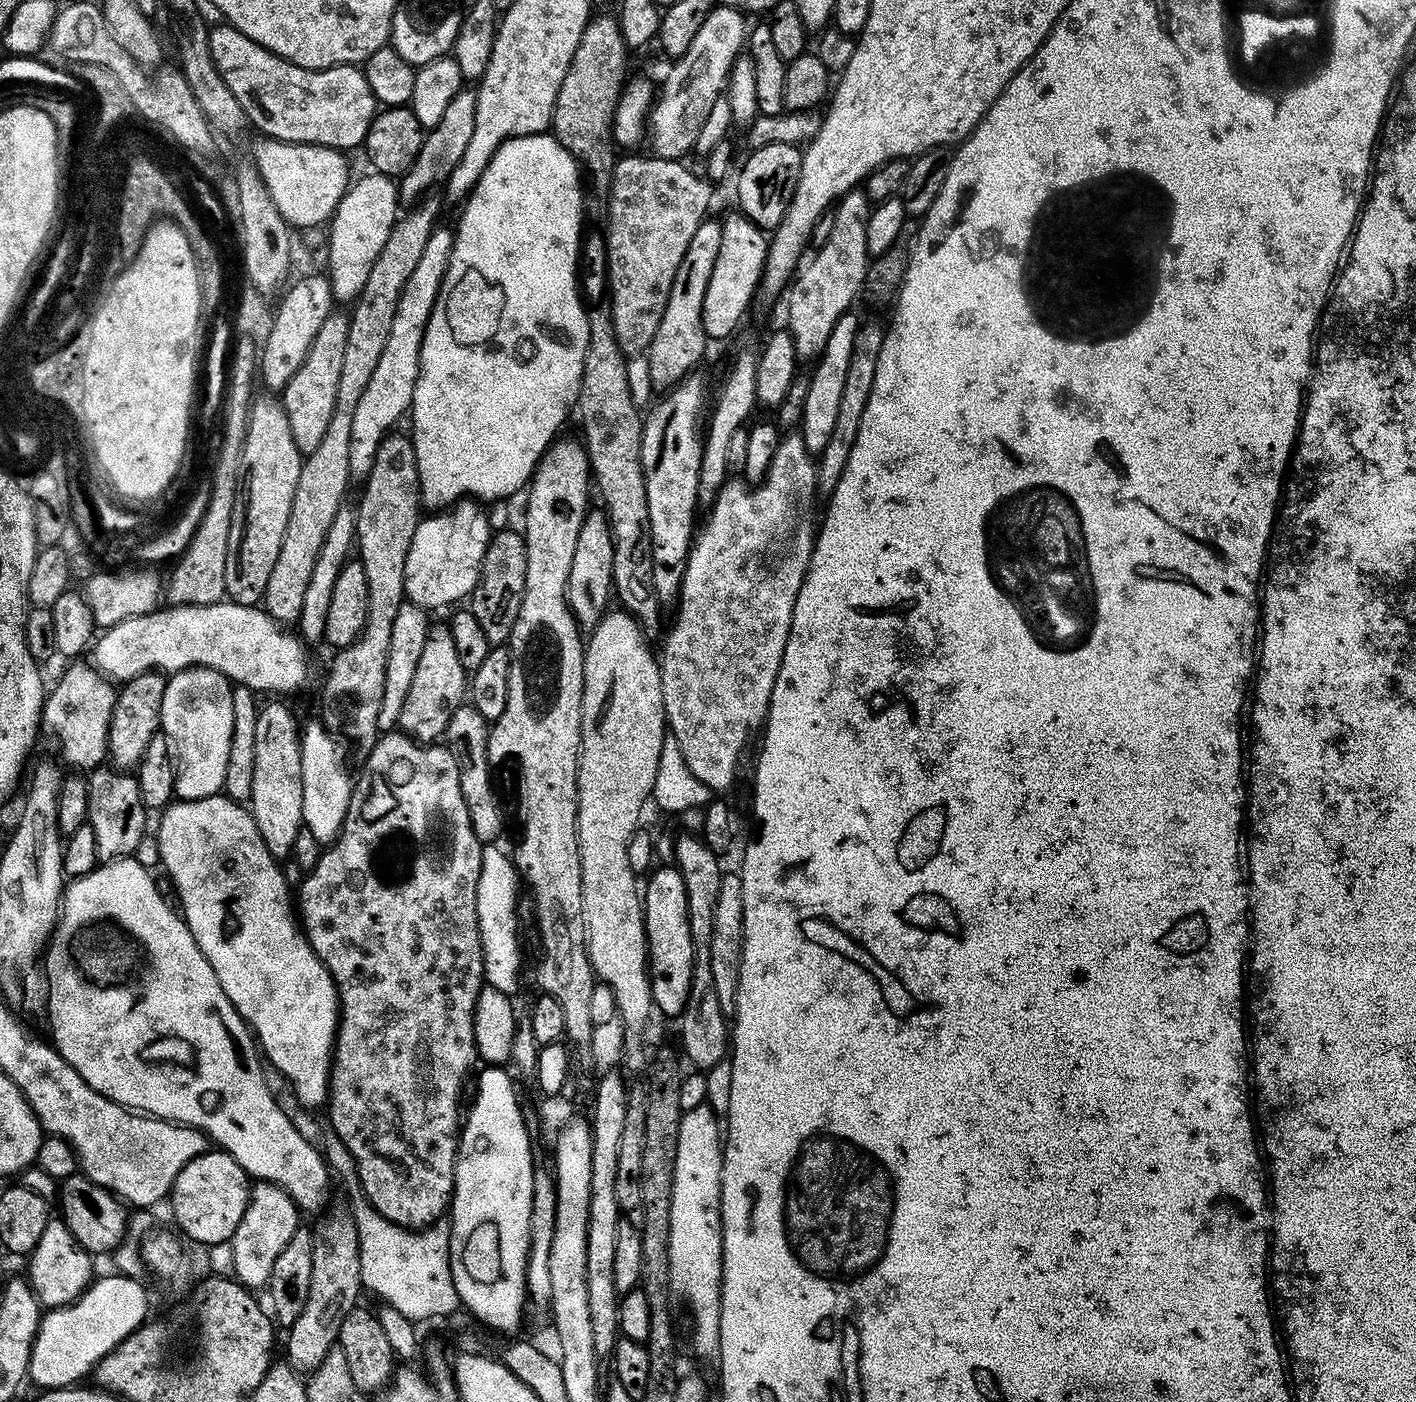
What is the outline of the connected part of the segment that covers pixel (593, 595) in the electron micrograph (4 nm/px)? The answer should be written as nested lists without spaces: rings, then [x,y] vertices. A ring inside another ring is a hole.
[[[589,507],[588,513],[584,516],[582,522],[582,530],[578,530],[578,546],[574,546],[574,559],[570,566],[570,578],[566,586],[566,598],[568,599],[568,608],[572,611],[572,616],[580,625],[581,633],[591,634],[598,626],[600,619],[604,617],[604,613],[609,611],[611,601],[614,596],[612,586],[612,575],[614,574],[614,538],[610,530],[610,522],[608,521],[608,513],[603,507]]]

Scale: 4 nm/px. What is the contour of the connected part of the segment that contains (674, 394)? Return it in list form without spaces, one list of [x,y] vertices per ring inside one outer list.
[[[689,374],[675,385],[671,390],[663,393],[664,400],[657,399],[651,405],[652,413],[643,417],[644,429],[642,430],[642,454],[640,461],[642,462],[642,470],[646,478],[646,506],[650,506],[650,534],[652,535],[652,585],[654,586],[654,594],[660,599],[661,605],[672,606],[677,603],[680,595],[680,587],[682,586],[682,578],[686,574],[686,562],[688,555],[692,549],[692,541],[694,539],[694,529],[698,524],[698,516],[696,520],[696,508],[698,509],[698,474],[700,473],[700,463],[702,462],[702,454],[704,453],[704,445],[702,443],[702,418],[700,415],[704,412],[704,380],[700,374]]]

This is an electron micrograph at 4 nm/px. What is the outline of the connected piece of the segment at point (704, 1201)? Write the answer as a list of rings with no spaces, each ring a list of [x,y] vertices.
[[[703,1103],[697,1106],[694,1110],[684,1112],[681,1118],[681,1129],[678,1130],[678,1146],[677,1160],[674,1162],[673,1174],[673,1198],[670,1206],[670,1232],[669,1232],[669,1274],[671,1276],[671,1287],[681,1292],[684,1295],[684,1300],[688,1303],[688,1312],[692,1315],[692,1336],[696,1339],[701,1350],[708,1354],[715,1353],[720,1346],[720,1287],[722,1286],[722,1222],[720,1221],[720,1175],[722,1174],[722,1158],[724,1150],[722,1147],[722,1124],[716,1121],[714,1113],[708,1109],[709,1105]]]

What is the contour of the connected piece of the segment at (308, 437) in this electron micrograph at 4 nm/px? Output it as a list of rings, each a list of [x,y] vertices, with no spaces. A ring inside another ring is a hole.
[[[333,310],[322,322],[322,330],[318,330],[318,335],[314,338],[306,356],[306,362],[302,362],[302,366],[298,368],[298,374],[294,374],[294,378],[290,378],[290,382],[282,389],[284,413],[290,422],[290,434],[294,437],[294,446],[298,446],[301,457],[314,454],[314,449],[322,443],[322,437],[330,427],[330,418],[334,418],[334,402],[338,402],[338,382],[342,375],[347,333],[348,316],[340,313],[340,310]]]

